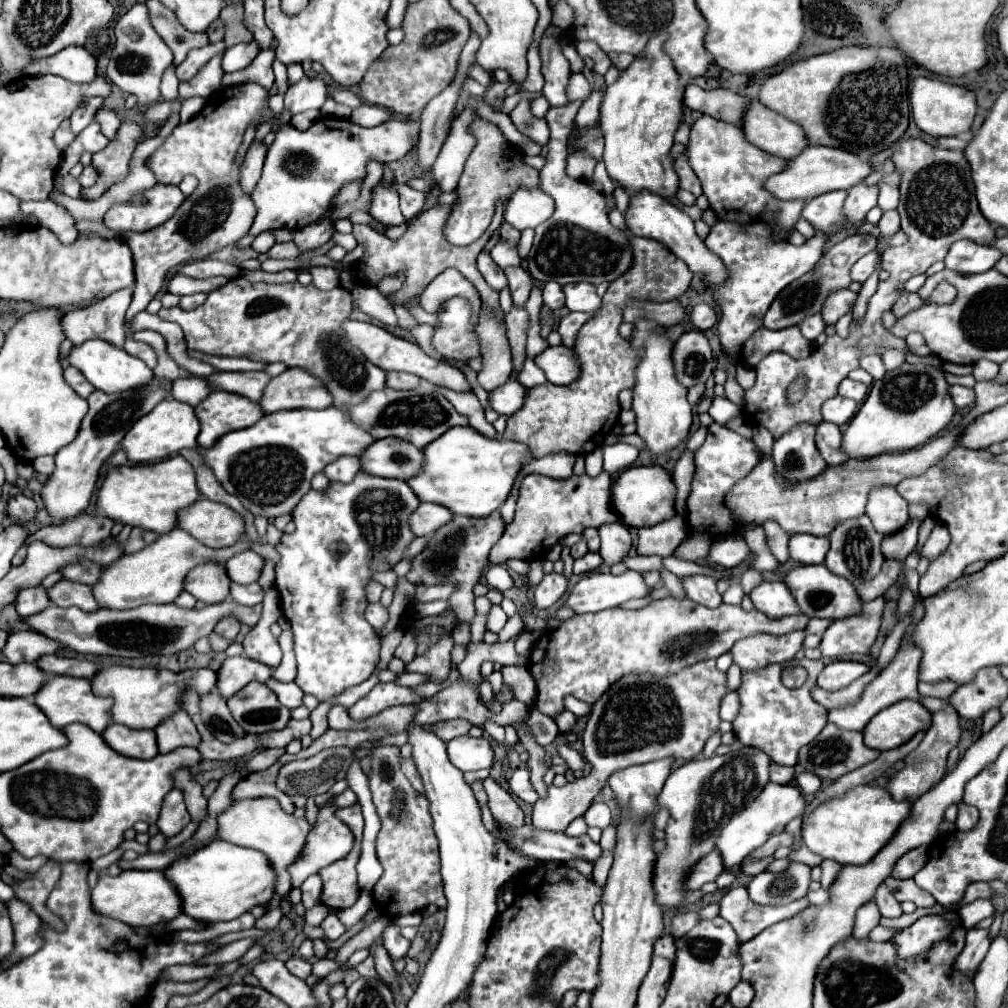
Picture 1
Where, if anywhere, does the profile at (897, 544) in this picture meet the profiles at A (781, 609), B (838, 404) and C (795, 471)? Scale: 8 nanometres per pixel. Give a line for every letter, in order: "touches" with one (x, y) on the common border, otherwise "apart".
A: apart
B: apart
C: apart

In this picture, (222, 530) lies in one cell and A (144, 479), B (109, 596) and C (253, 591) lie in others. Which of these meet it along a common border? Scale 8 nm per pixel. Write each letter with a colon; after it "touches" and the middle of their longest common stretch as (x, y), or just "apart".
A: touches (181, 509)
B: touches (203, 543)
C: apart

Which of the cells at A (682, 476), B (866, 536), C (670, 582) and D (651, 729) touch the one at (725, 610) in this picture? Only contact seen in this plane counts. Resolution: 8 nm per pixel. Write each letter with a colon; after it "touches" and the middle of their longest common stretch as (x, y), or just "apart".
A: apart
B: apart
C: touches (676, 598)
D: touches (649, 672)

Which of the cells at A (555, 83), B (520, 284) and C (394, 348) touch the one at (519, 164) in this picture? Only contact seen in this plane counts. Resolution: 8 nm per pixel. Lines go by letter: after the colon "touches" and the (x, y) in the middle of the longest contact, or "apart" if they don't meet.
A: apart
B: apart
C: apart

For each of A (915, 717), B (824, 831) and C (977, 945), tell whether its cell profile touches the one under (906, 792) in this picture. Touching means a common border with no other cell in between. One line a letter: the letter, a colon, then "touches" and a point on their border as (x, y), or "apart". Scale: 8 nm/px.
A: touches (930, 722)
B: touches (897, 799)
C: apart

